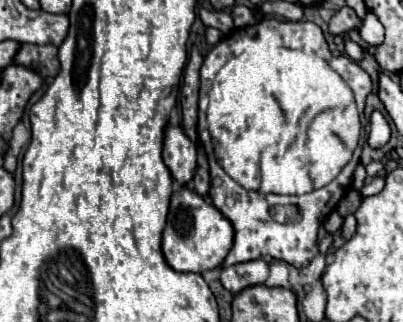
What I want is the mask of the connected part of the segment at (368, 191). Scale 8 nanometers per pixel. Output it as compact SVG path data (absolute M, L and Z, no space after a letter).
M376 176L370 184L366 184L366 186L360 190L360 194L366 198L366 196L372 196L372 194L378 194L382 188L384 188L384 178L382 178L382 176Z

